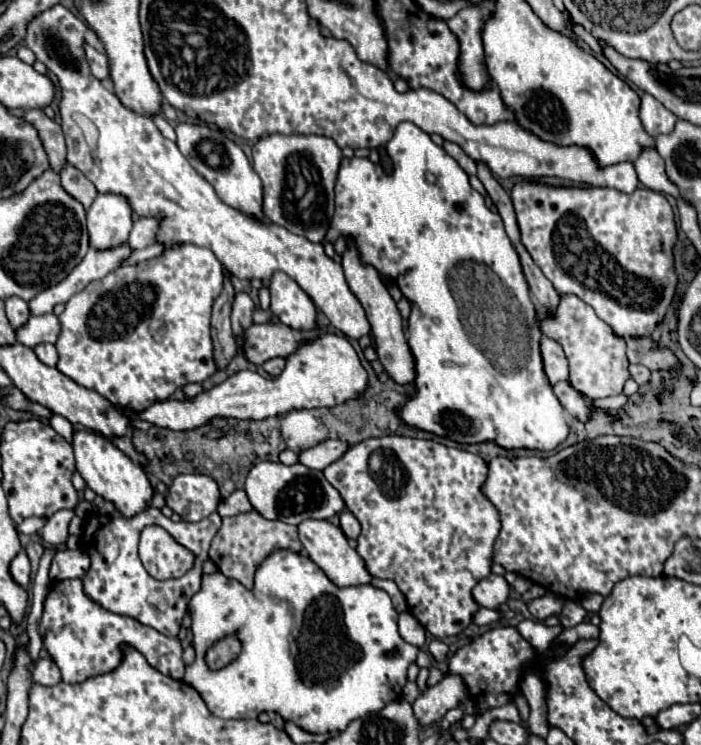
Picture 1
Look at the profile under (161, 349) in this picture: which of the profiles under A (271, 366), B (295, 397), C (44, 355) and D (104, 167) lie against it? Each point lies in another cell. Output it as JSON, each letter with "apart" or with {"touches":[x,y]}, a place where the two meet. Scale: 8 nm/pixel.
{"A":"apart","B":{"touches":[147,406]},"C":{"touches":[57,354]},"D":{"touches":[200,246]}}

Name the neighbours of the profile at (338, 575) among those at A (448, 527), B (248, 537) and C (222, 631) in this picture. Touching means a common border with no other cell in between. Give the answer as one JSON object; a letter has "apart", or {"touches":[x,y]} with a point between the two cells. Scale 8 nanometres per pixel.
{"A":{"touches":[364,563]},"B":{"touches":[300,539]},"C":{"touches":[328,577]}}

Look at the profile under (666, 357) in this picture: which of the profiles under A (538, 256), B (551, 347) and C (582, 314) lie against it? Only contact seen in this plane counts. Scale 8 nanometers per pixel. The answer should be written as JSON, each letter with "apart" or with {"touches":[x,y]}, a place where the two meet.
{"A":{"touches":[637,337]},"B":"apart","C":{"touches":[626,353]}}

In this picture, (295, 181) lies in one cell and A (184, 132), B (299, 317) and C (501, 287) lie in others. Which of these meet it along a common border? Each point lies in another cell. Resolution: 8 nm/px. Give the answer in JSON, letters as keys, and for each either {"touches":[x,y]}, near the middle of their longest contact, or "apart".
{"A":{"touches":[262,189]},"B":"apart","C":{"touches":[334,200]}}

